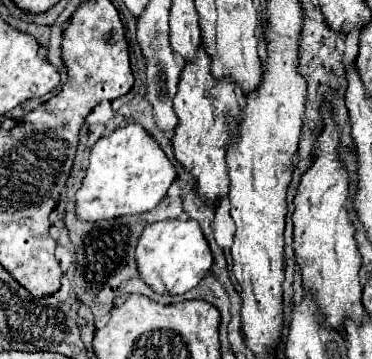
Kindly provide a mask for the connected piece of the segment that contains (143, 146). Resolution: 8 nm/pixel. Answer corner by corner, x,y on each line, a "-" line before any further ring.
129,124
117,128
109,136
99,138
91,148
83,184
75,194
75,216
83,222
97,222
149,212
165,198
175,176
175,168
143,126

